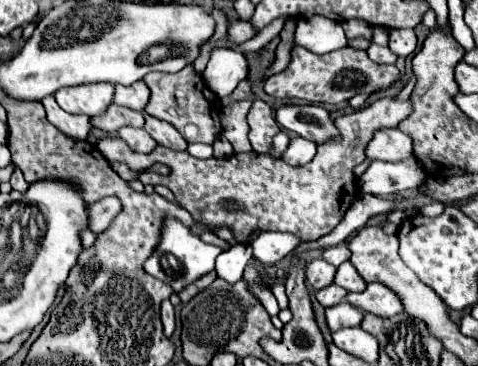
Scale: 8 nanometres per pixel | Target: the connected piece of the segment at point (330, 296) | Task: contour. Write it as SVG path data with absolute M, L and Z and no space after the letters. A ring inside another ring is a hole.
M329 285L325 289L319 289L315 297L323 307L333 307L333 305L341 303L345 299L345 295L347 295L347 291L341 289L339 285Z

